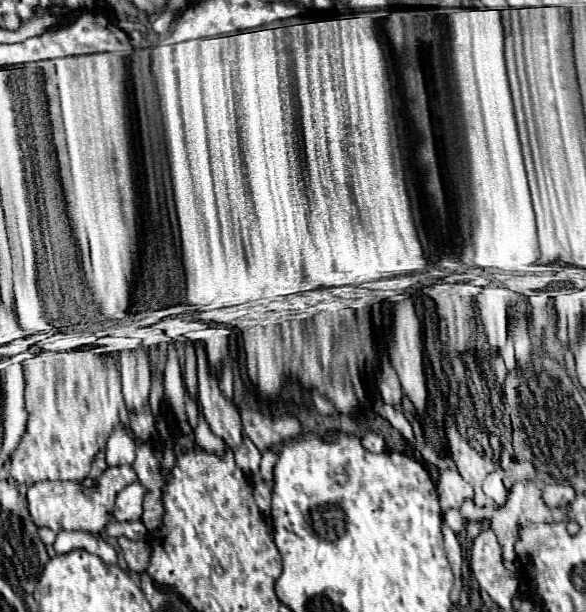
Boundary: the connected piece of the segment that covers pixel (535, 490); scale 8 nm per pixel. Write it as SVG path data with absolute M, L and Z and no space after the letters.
M521 481L513 485L513 495L509 491L509 499L507 503L500 508L491 506L477 507L472 500L465 500L460 508L461 515L468 521L481 521L479 519L489 519L491 529L497 533L497 539L501 543L502 559L505 567L512 572L517 572L521 567L521 563L515 553L515 543L519 541L519 529L531 523L553 523L557 521L557 511L549 509L543 501L541 501L541 487L535 481Z

